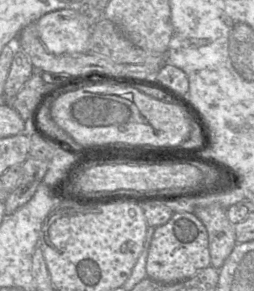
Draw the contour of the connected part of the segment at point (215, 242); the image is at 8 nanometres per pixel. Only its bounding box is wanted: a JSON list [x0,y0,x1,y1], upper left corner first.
[194,204,237,269]

